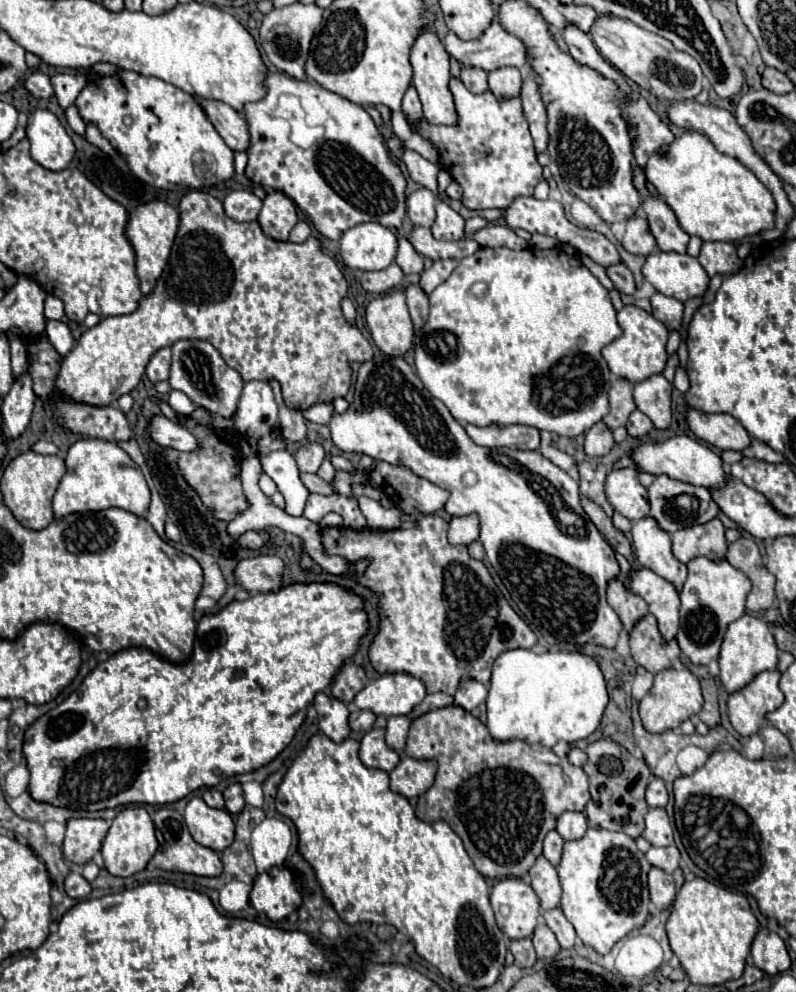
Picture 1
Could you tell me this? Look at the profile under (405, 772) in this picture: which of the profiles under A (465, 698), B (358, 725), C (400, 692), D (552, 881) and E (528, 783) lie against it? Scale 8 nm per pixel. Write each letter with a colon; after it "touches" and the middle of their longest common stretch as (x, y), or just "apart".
A: apart
B: apart
C: apart
D: apart
E: touches (421, 759)

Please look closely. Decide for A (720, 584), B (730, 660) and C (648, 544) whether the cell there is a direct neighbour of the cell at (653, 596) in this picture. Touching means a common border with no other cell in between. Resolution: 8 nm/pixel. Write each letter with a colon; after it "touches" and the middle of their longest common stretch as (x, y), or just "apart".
A: touches (679, 615)
B: apart
C: touches (662, 577)

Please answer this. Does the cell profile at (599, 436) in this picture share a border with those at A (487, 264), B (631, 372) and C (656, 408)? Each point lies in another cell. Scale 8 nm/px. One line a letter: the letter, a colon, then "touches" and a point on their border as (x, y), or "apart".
A: touches (592, 426)
B: apart
C: apart

